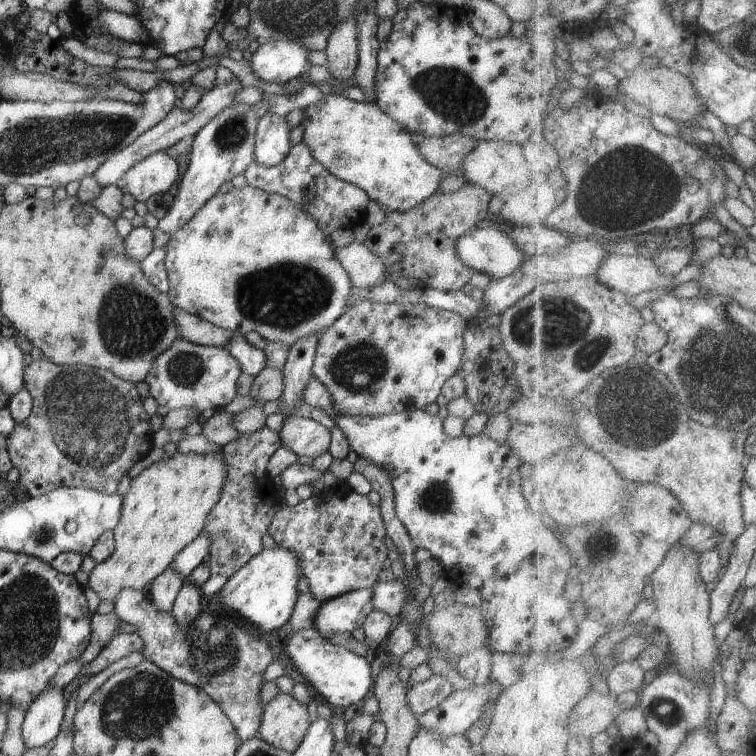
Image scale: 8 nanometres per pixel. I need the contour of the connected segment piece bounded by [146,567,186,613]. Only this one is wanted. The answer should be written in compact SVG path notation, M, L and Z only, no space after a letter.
M168 567L148 585L146 594L156 610L170 613L184 582L172 567Z

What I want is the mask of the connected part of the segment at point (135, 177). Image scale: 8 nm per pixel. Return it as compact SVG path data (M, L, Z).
M162 151L132 166L116 185L123 193L128 192L138 202L144 202L155 194L168 192L174 183L178 183L179 178L176 160Z

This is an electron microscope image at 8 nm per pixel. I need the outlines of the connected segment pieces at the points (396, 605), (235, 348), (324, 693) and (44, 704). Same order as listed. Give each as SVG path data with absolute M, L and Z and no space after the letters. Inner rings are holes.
M398 578L389 582L378 580L371 589L373 590L373 608L396 619L404 606L407 595L403 582L400 582Z
M234 335L225 348L238 362L241 372L255 377L266 367L264 351L246 341L245 335Z
M314 627L290 634L282 649L282 656L289 660L296 668L296 672L303 674L317 694L320 694L326 702L330 702L330 706L334 708L358 704L364 701L368 691L372 690L374 677L366 657L331 643Z
M48 686L28 705L21 733L28 749L43 747L60 732L64 718L64 688Z

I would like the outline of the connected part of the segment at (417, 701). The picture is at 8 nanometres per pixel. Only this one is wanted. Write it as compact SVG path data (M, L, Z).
M433 674L428 680L407 688L407 707L419 717L437 707L452 692L445 677Z

